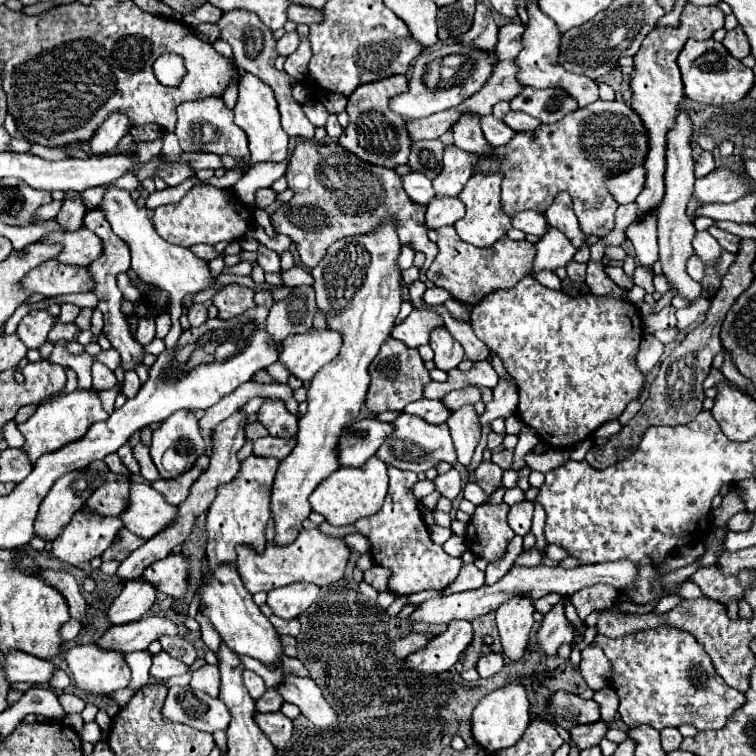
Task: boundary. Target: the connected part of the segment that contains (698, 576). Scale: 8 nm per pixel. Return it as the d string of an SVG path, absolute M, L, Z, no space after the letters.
M715 565L707 567L707 569L699 569L695 571L689 581L697 583L701 587L701 591L713 599L719 601L723 605L727 605L731 599L743 599L745 589L753 583L753 571L745 571L737 577L725 577Z

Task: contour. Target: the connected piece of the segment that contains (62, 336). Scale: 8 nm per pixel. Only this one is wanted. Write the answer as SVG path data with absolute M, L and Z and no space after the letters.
M57 323L51 331L49 331L49 341L75 341L79 337L79 327L75 323L69 325L61 325Z

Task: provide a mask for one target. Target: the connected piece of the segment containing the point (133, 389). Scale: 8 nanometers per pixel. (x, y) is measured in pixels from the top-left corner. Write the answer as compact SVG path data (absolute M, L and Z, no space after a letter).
M127 371L125 379L123 379L123 393L131 399L137 395L141 387L140 379L135 371Z

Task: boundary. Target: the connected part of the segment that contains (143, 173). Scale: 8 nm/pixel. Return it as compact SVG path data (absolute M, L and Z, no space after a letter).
M155 157L153 161L149 161L145 167L141 167L137 171L139 181L143 181L145 177L153 177L153 175L161 177L169 187L175 187L175 185L183 183L189 175L193 175L193 171L183 163L167 163L161 157Z

